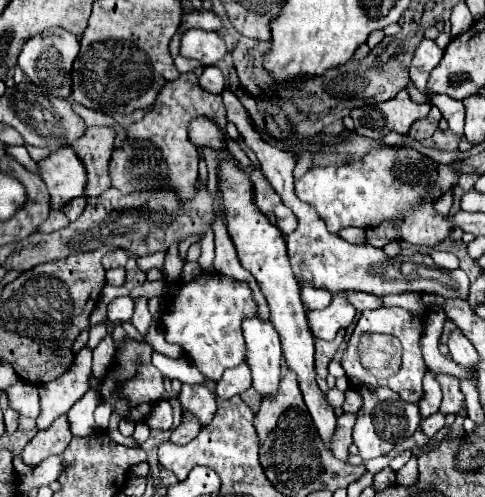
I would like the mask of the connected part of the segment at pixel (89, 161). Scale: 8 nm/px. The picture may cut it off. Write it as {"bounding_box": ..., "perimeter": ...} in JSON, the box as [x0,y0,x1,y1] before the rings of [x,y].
{"bounding_box":[70,128,114,198],"perimeter":[[[88,128],[76,144],[70,144],[80,156],[86,168],[86,198],[98,198],[106,188],[110,188],[108,180],[108,162],[114,146],[114,130],[112,128]]]}

